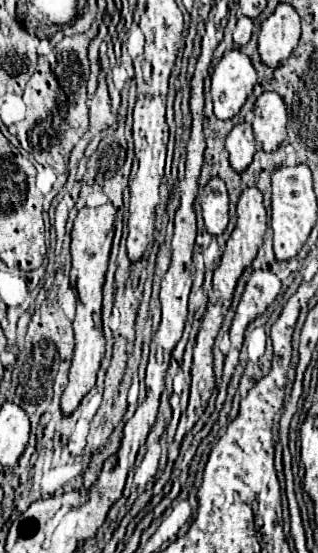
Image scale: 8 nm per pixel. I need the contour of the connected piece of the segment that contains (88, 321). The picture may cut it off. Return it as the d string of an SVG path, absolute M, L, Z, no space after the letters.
M111 202L79 210L73 230L71 230L71 282L77 290L77 314L73 318L75 332L75 352L73 364L69 370L69 384L61 396L61 412L63 416L71 416L79 406L83 396L95 386L95 376L105 354L105 338L101 328L101 288L105 282L105 272L109 264L109 250L113 242L113 226L115 226L115 208Z

